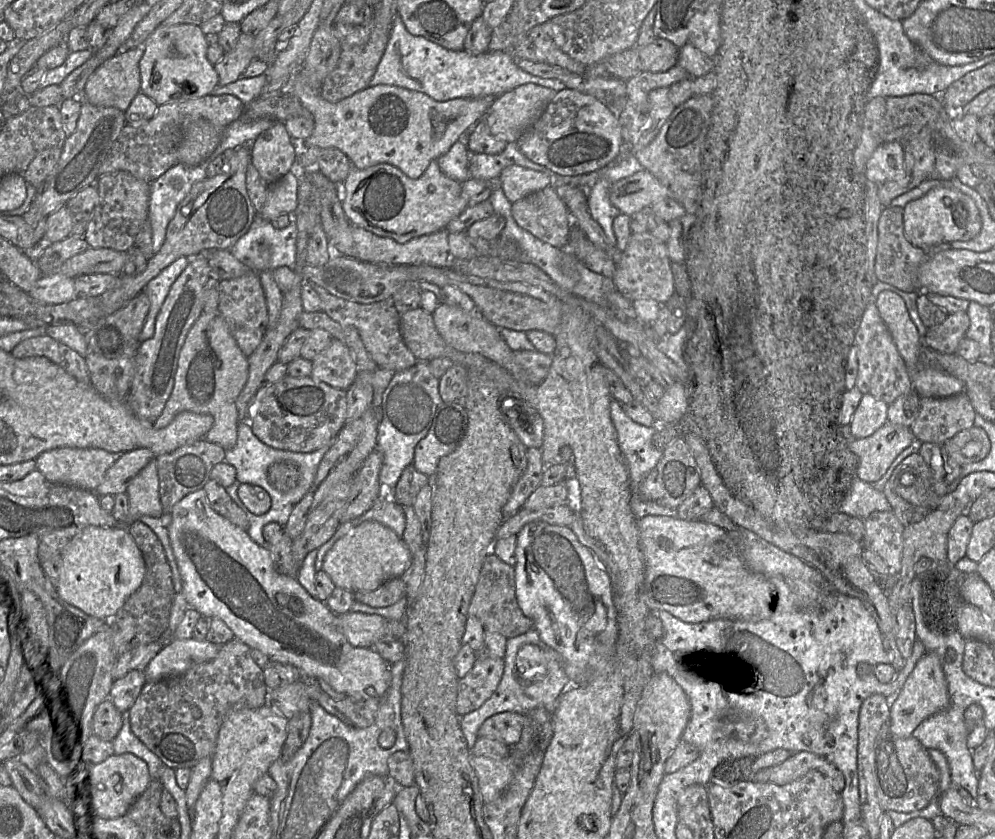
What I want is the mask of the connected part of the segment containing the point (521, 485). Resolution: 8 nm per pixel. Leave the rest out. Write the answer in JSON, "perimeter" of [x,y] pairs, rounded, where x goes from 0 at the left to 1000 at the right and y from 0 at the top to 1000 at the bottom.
{"perimeter":[[[541,534],[529,536],[530,554],[516,578],[509,600],[505,605],[506,620],[522,609],[530,594],[544,578],[547,552]]]}

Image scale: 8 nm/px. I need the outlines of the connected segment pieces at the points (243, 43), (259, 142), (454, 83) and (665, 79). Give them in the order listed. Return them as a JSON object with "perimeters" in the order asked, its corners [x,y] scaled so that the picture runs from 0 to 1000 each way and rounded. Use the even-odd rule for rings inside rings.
{"perimeters":[[[[242,39],[236,57],[226,63],[222,73],[215,77],[220,92],[219,101],[234,99],[242,93],[246,82],[256,69],[256,42]]],[[[277,144],[251,172],[251,194],[271,221],[289,205],[298,201],[301,175],[287,155],[284,144]]],[[[398,19],[398,21],[395,26],[395,30],[393,32],[393,37],[391,39],[389,54],[388,54],[387,60],[385,62],[385,66],[382,70],[382,74],[381,74],[379,81],[378,81],[378,85],[377,85],[373,97],[371,99],[371,103],[378,103],[378,101],[381,101],[381,100],[401,103],[401,104],[409,105],[409,106],[412,106],[412,107],[425,110],[425,111],[429,112],[430,114],[432,114],[433,117],[439,119],[439,120],[449,120],[449,119],[453,119],[453,118],[457,118],[457,117],[485,117],[485,116],[489,116],[489,114],[502,116],[505,112],[520,105],[521,103],[524,103],[524,101],[527,101],[527,100],[533,100],[533,99],[542,101],[544,104],[552,105],[552,106],[558,107],[560,110],[569,106],[568,100],[566,98],[562,97],[562,95],[544,93],[544,92],[537,91],[535,88],[532,88],[532,87],[526,85],[519,76],[518,69],[523,69],[523,68],[518,68],[514,63],[509,63],[509,62],[506,62],[506,61],[488,62],[486,64],[477,67],[477,66],[474,66],[473,63],[469,62],[468,60],[455,61],[455,60],[448,58],[448,57],[438,52],[438,51],[432,49],[431,46],[429,46],[425,43],[419,43],[419,42],[413,41],[409,36],[409,33],[407,32],[407,30],[406,30],[405,25],[403,24],[403,21],[401,19]]],[[[679,77],[668,86],[644,86],[629,97],[630,123],[621,139],[626,176],[634,178],[643,161],[654,150],[652,111],[660,105],[671,105],[691,93],[689,83]]]]}

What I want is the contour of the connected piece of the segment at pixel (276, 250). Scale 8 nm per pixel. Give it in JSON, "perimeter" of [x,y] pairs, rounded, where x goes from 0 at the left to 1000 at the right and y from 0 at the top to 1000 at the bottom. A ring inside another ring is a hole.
{"perimeter":[[[257,255],[250,274],[245,279],[230,298],[244,315],[253,323],[275,322],[281,317],[288,317],[297,321],[297,296],[298,296],[298,267],[294,262],[284,272],[276,272],[272,263],[265,261],[261,255]]]}

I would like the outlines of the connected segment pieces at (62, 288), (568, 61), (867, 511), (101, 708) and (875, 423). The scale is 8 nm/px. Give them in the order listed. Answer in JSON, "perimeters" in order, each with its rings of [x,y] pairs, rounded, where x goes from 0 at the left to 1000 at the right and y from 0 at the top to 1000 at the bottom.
{"perimeters":[[[[60,325],[43,328],[28,350],[47,362],[63,362],[78,355],[75,344],[75,331]]],[[[546,29],[535,31],[530,43],[537,54],[541,75],[561,79],[582,89],[588,87],[590,80],[563,60],[555,44],[546,35]]],[[[859,570],[846,597],[842,611],[852,613],[856,616],[871,619],[878,610],[894,608],[894,601],[886,585],[883,585],[875,578],[875,576]]],[[[108,832],[95,845],[89,863],[89,877],[113,884],[125,861],[123,851]]],[[[867,470],[853,505],[853,515],[859,523],[871,522],[891,502],[893,483],[874,470]]]]}

